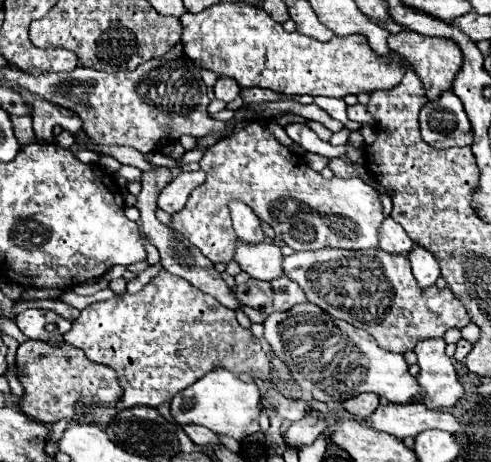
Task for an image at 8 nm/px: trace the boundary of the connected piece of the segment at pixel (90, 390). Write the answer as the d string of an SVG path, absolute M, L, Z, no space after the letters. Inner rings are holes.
M27 341L17 349L17 367L23 373L19 381L25 387L21 411L35 421L47 425L59 419L81 421L91 415L97 425L107 425L111 417L115 417L115 409L109 405L121 399L123 391L119 381L111 367L89 361L81 349L75 349L69 343L51 347L43 341Z

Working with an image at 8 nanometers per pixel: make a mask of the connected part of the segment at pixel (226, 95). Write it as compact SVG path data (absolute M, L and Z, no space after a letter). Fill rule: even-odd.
M219 77L217 83L215 83L215 97L225 101L225 103L233 101L239 95L239 91L241 91L241 87L231 77Z

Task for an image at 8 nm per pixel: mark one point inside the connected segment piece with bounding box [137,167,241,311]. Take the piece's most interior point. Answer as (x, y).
(180, 257)

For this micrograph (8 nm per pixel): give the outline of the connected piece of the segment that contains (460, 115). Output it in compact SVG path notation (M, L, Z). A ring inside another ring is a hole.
M445 91L437 101L427 101L419 113L419 123L421 123L423 139L435 149L451 149L473 143L473 129L469 117L463 109L463 103L453 91Z

